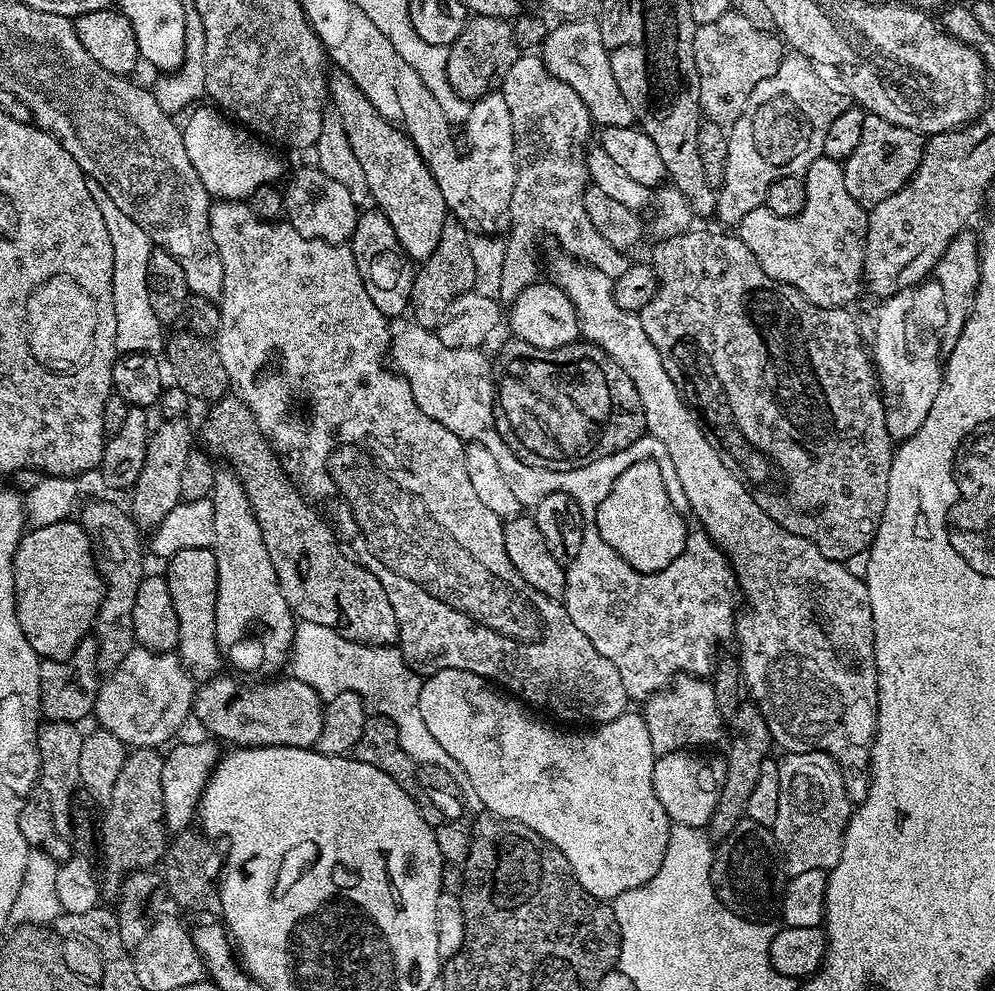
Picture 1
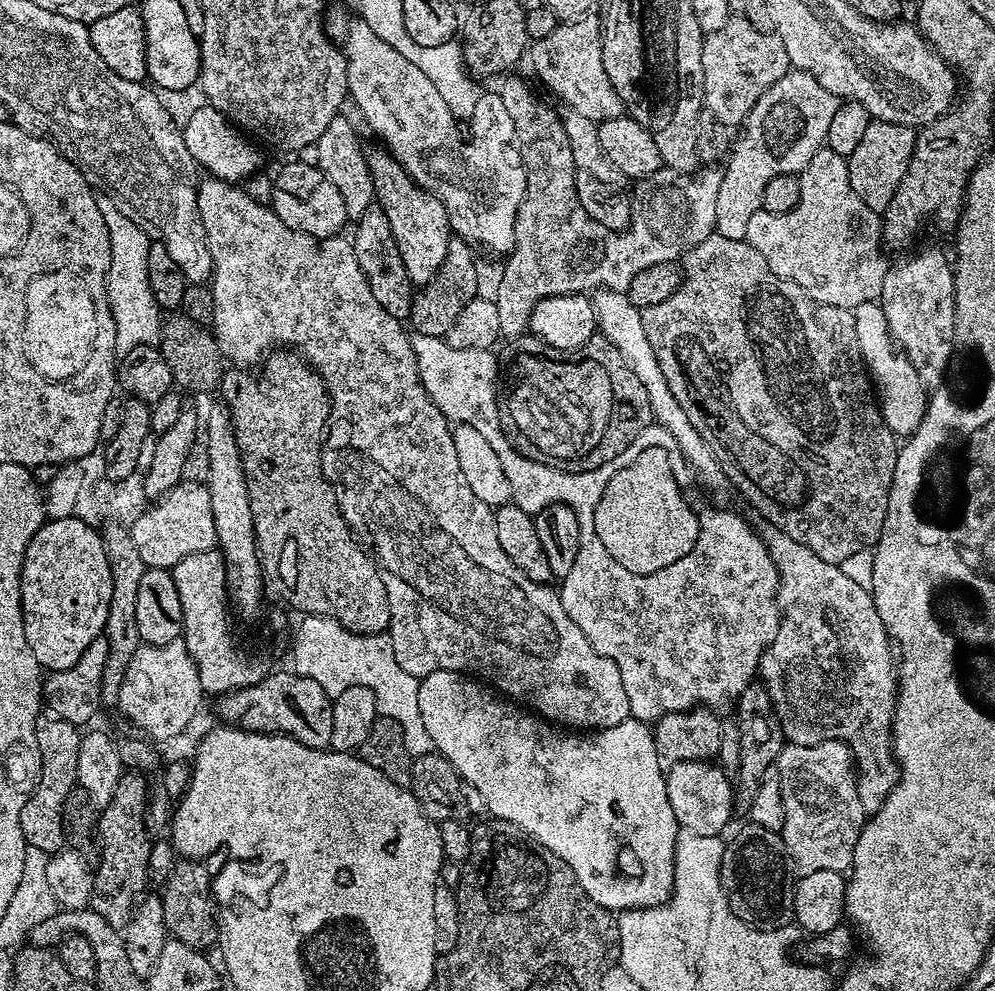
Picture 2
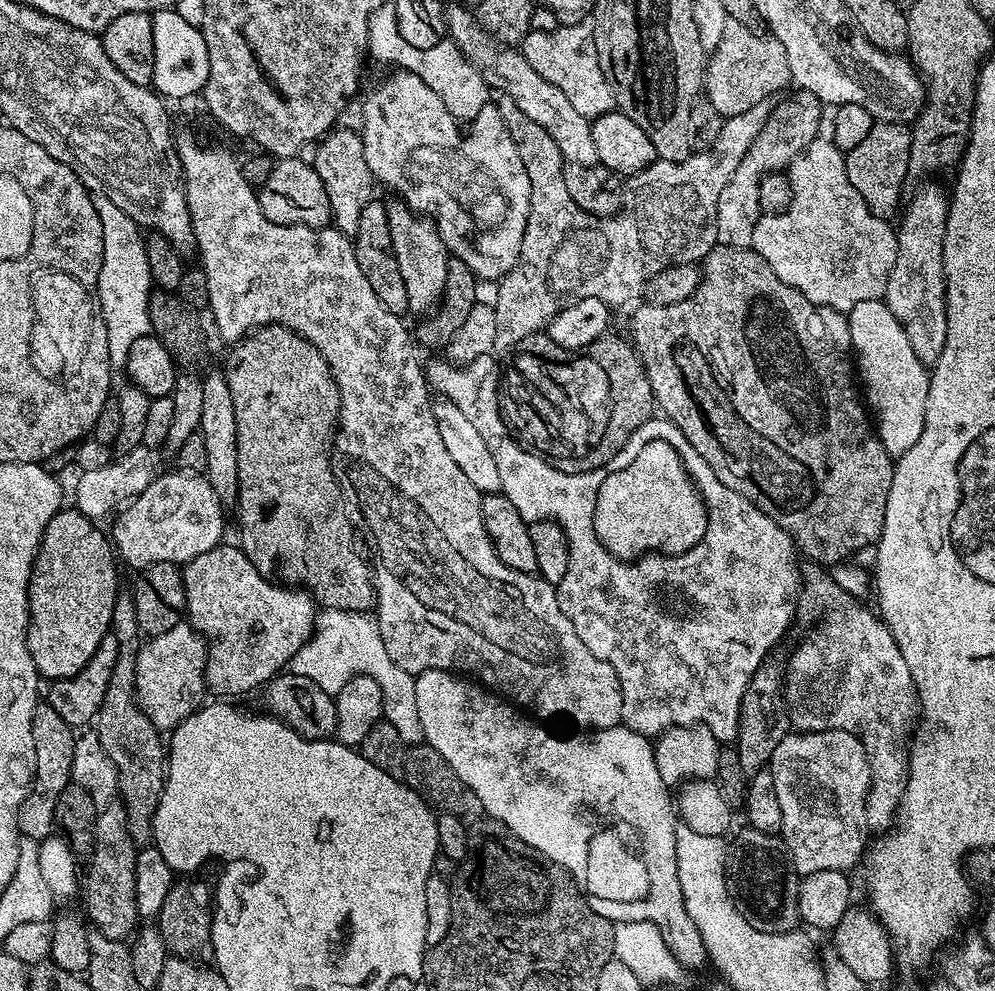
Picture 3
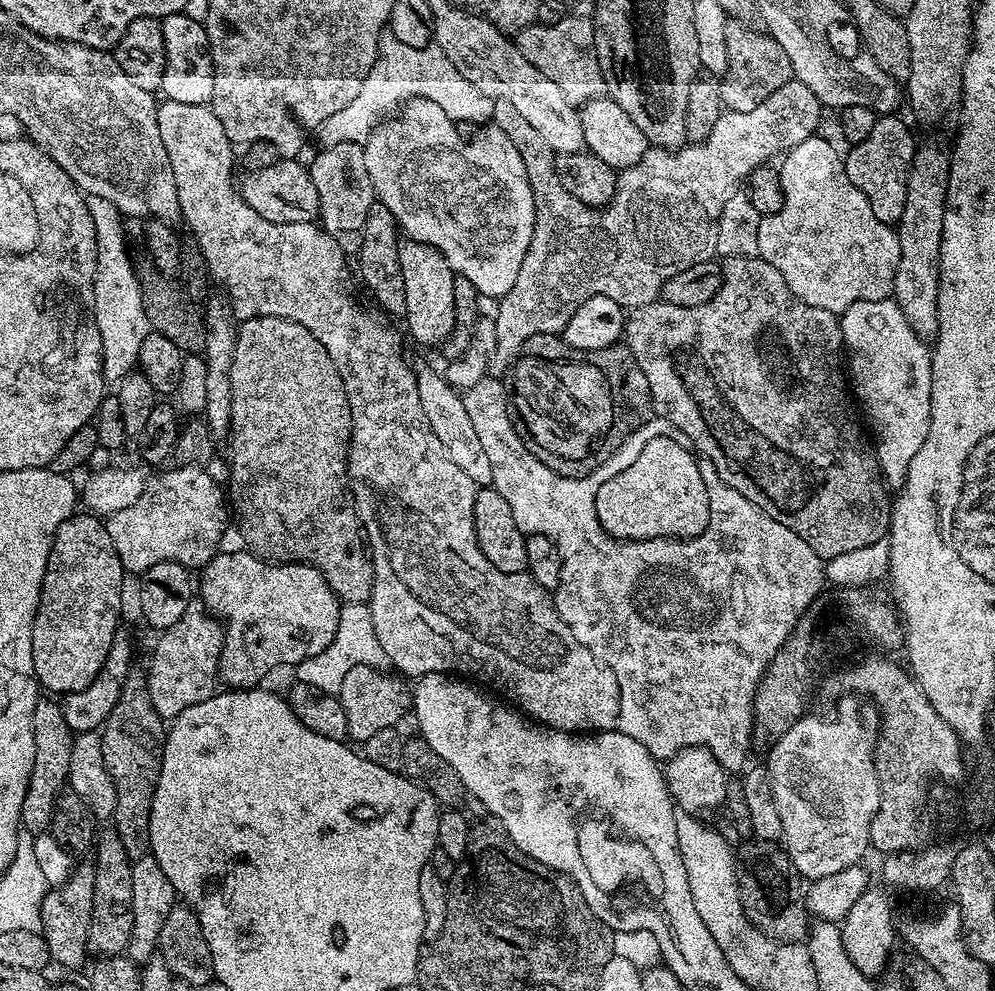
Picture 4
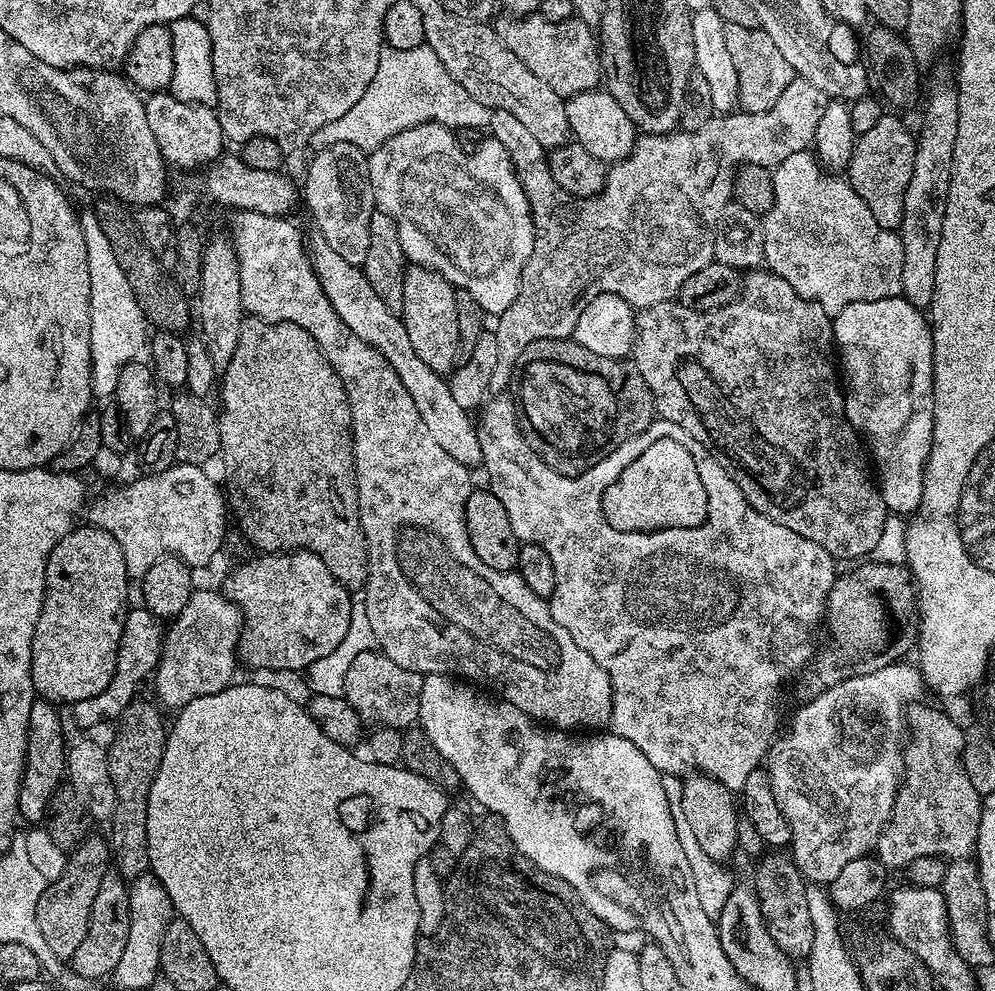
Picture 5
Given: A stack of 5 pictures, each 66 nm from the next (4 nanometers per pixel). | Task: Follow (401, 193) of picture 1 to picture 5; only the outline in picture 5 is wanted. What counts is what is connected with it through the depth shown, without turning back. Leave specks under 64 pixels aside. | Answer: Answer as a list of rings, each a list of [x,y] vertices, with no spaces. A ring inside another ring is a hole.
[[[409,263],[404,270],[402,306],[399,317],[404,321],[406,333],[418,358],[438,373],[448,374],[456,367],[460,355],[458,338],[457,289],[450,281],[421,264]]]

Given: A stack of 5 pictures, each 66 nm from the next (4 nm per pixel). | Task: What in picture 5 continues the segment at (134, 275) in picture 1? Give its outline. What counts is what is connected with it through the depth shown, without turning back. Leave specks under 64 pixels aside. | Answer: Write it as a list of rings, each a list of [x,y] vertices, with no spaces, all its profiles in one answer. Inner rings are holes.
[[[111,254],[96,257],[89,255],[90,262],[90,350],[92,351],[92,394],[93,397],[115,397],[118,390],[118,376],[122,368],[128,363],[135,361],[141,354],[140,347],[145,347],[144,328],[146,321],[143,310],[138,306],[138,298],[134,298],[134,290],[130,282],[126,282],[126,274],[122,266],[118,264],[118,258]]]

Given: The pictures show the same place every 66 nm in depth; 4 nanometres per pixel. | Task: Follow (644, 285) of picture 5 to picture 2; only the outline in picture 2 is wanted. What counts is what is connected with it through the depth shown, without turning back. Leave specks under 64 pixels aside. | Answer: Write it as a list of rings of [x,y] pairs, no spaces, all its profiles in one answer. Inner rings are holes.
[[[510,78],[503,86],[499,87],[499,94],[502,102],[505,103],[505,109],[509,111],[510,118],[514,121],[514,132],[516,146],[519,150],[519,157],[522,158],[523,169],[526,170],[526,194],[521,200],[519,210],[517,211],[517,220],[514,222],[514,246],[507,253],[506,259],[503,261],[501,270],[501,281],[498,285],[498,298],[496,305],[498,306],[498,326],[500,327],[501,337],[516,338],[521,335],[528,327],[528,319],[534,310],[534,306],[539,300],[545,300],[547,296],[571,296],[573,294],[584,294],[589,290],[598,288],[609,288],[614,292],[627,293],[630,282],[634,282],[634,274],[638,274],[641,270],[650,270],[650,266],[658,266],[659,264],[670,264],[679,261],[689,248],[693,248],[698,242],[702,242],[708,236],[713,235],[716,226],[716,203],[718,202],[718,186],[722,186],[722,172],[716,166],[704,166],[695,174],[679,172],[673,168],[665,168],[661,166],[654,174],[650,174],[644,180],[635,181],[633,192],[630,192],[632,201],[632,209],[630,210],[630,222],[628,227],[623,230],[613,230],[606,226],[598,226],[598,222],[590,218],[584,210],[581,203],[578,202],[576,192],[576,167],[573,162],[573,155],[569,152],[569,139],[566,138],[566,132],[563,121],[560,119],[559,113],[550,108],[532,92],[531,88],[525,84],[520,78]]]

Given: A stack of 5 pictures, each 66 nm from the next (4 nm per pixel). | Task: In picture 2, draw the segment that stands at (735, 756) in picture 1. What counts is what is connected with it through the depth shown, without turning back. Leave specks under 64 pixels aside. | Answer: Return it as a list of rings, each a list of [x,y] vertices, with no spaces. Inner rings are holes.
[[[763,683],[747,684],[734,701],[734,717],[739,731],[739,765],[737,776],[734,779],[734,808],[737,813],[751,813],[752,803],[758,794],[758,786],[766,774],[766,770],[773,767],[776,757],[786,741],[784,731],[776,720],[772,710],[770,694],[764,689]]]

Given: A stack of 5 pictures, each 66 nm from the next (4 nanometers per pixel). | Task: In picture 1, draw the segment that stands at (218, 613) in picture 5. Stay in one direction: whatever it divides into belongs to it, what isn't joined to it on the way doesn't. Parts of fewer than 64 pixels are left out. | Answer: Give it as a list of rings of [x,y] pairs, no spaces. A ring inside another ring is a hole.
[[[139,646],[130,650],[113,672],[99,681],[94,720],[129,749],[159,749],[192,716],[197,685],[175,652],[151,652]]]

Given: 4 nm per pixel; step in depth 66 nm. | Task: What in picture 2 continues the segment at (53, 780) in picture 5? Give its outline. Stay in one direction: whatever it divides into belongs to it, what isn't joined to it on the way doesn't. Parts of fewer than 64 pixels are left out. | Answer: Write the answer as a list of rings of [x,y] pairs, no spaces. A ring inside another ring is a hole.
[[[47,710],[41,711],[36,718],[40,780],[36,784],[36,789],[28,795],[26,806],[22,806],[20,825],[28,846],[38,847],[47,854],[60,851],[66,844],[62,826],[62,806],[66,794],[70,794],[70,790],[77,787],[78,746],[81,735],[81,729],[77,725],[61,716],[54,716]]]

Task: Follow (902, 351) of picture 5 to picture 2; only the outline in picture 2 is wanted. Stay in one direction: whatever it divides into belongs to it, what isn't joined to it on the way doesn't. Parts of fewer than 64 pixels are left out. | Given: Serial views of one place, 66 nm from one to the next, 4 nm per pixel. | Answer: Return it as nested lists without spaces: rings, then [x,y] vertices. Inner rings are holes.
[[[868,301],[854,309],[854,330],[858,330],[860,357],[863,358],[864,366],[878,393],[880,413],[886,426],[897,438],[911,436],[918,430],[924,412],[928,409],[929,397],[914,366],[910,366],[910,362],[892,339],[890,330],[886,326],[886,314],[877,301]]]

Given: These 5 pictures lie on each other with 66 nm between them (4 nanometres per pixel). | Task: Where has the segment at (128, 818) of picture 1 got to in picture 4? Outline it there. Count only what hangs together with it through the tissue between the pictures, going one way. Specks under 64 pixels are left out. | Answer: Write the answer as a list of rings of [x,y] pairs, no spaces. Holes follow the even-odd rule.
[[[115,831],[101,835],[95,841],[94,853],[94,890],[90,894],[92,901],[92,917],[88,927],[89,953],[100,956],[119,956],[127,949],[133,929],[133,911],[131,898],[133,897],[133,879],[131,868],[133,861],[129,860],[126,850],[122,850],[122,842]]]

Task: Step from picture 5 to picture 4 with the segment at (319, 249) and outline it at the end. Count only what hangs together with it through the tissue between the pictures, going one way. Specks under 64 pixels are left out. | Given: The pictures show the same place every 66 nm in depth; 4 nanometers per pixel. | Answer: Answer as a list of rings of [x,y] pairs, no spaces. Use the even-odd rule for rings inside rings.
[[[416,364],[414,368],[418,382],[418,398],[422,401],[422,410],[426,413],[426,422],[430,422],[430,430],[438,434],[438,442],[446,446],[446,454],[459,468],[472,479],[477,486],[488,486],[492,483],[492,467],[490,457],[482,447],[482,438],[474,430],[474,422],[470,422],[470,414],[466,414],[463,395],[450,386],[443,373],[428,364]]]

